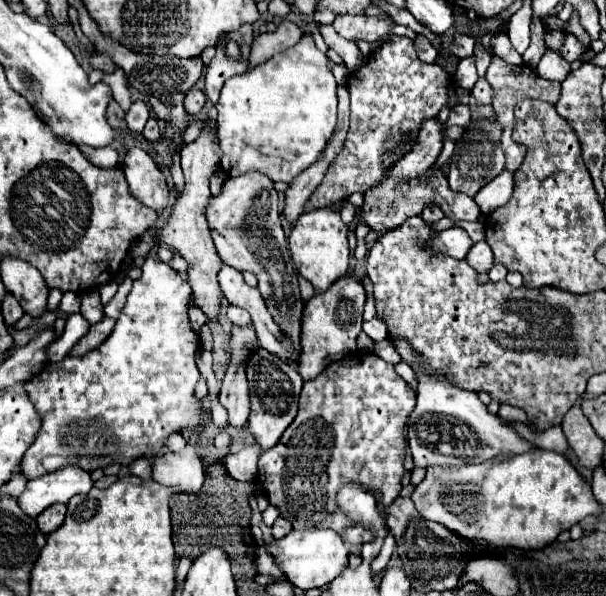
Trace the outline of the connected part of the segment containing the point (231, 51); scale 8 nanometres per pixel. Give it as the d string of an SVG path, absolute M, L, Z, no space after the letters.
M242 25L238 31L232 31L218 41L216 55L206 67L206 95L213 105L207 112L206 120L217 118L215 106L222 85L230 77L248 71L250 47L252 47L252 25Z

